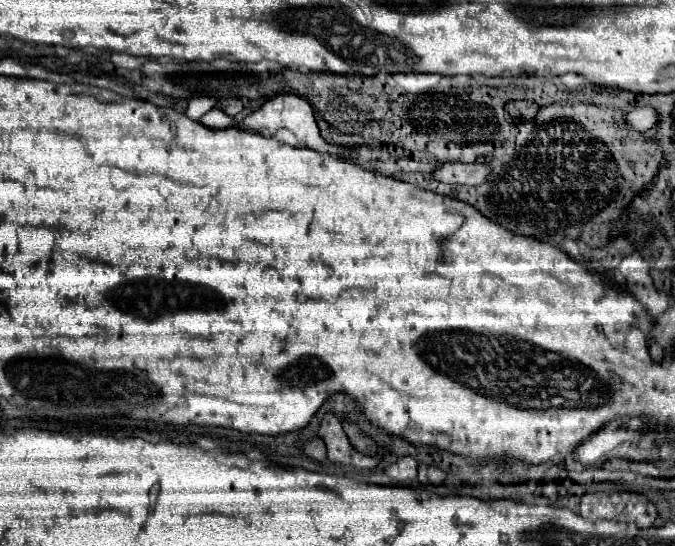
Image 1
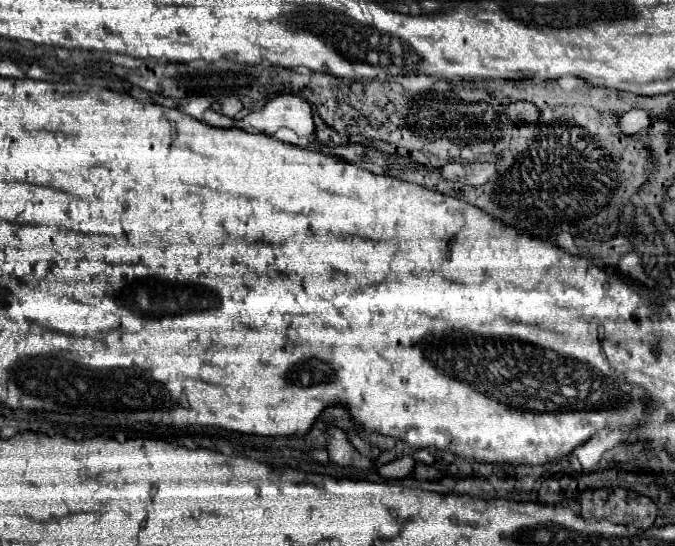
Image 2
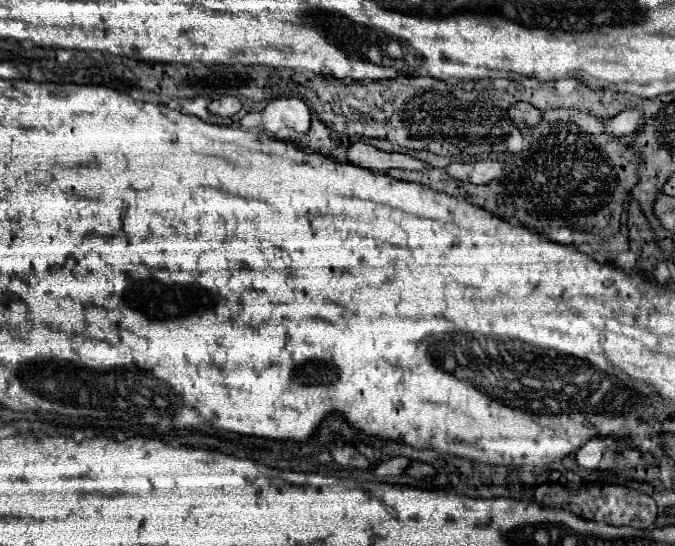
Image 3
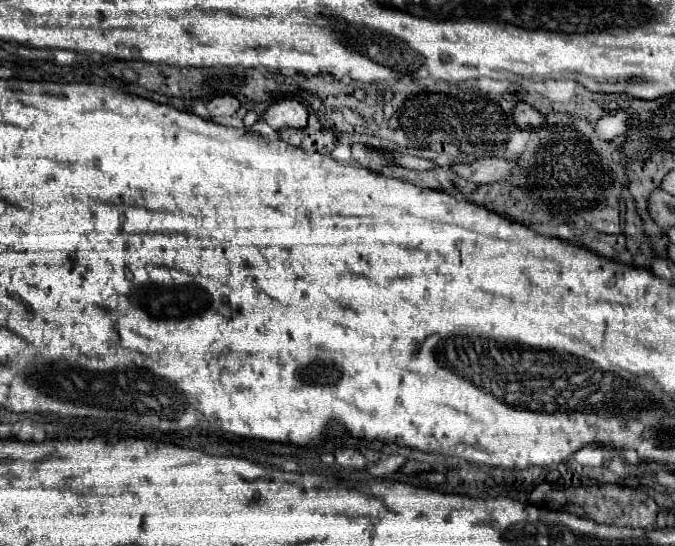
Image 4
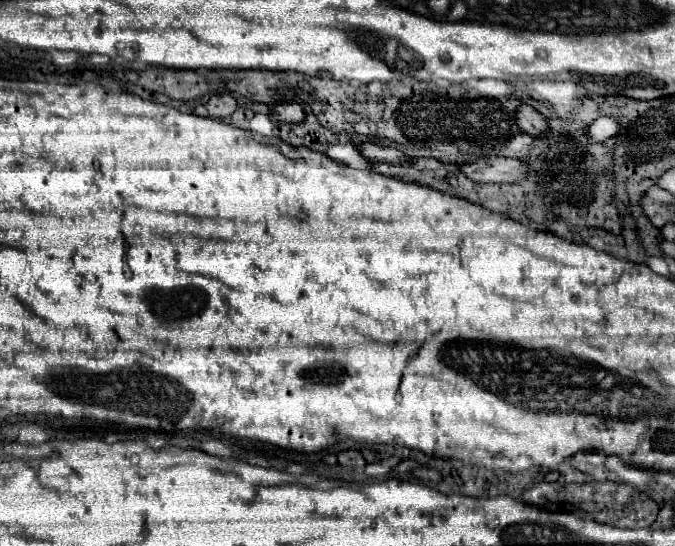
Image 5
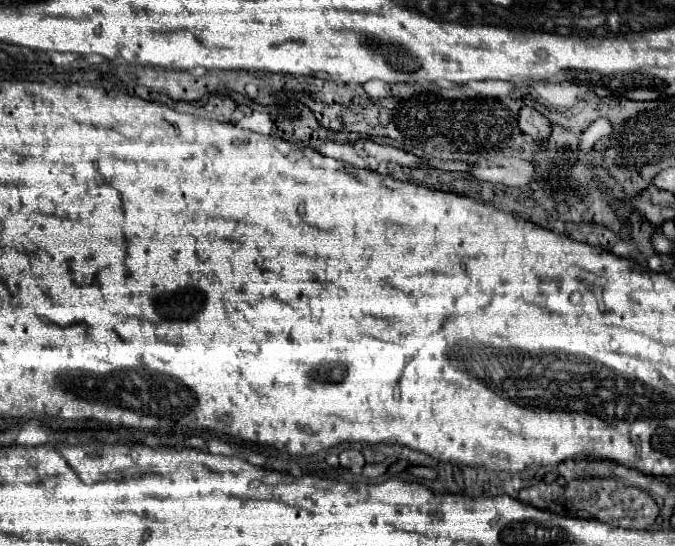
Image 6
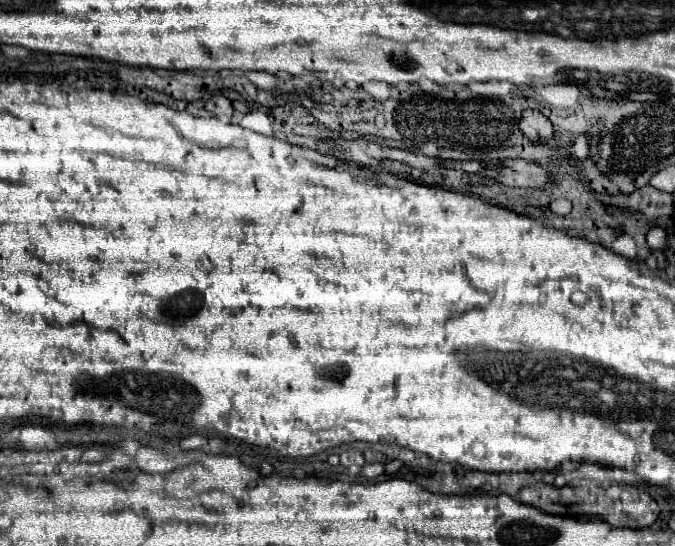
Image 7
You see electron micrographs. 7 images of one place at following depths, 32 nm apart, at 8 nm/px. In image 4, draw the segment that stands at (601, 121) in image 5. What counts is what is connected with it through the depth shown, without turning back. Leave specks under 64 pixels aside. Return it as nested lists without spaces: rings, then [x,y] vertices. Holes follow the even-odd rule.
[[[614,114],[614,116],[604,116],[600,120],[596,120],[595,132],[601,133],[601,138],[604,140],[612,140],[616,136],[620,136],[626,130],[626,114]]]

